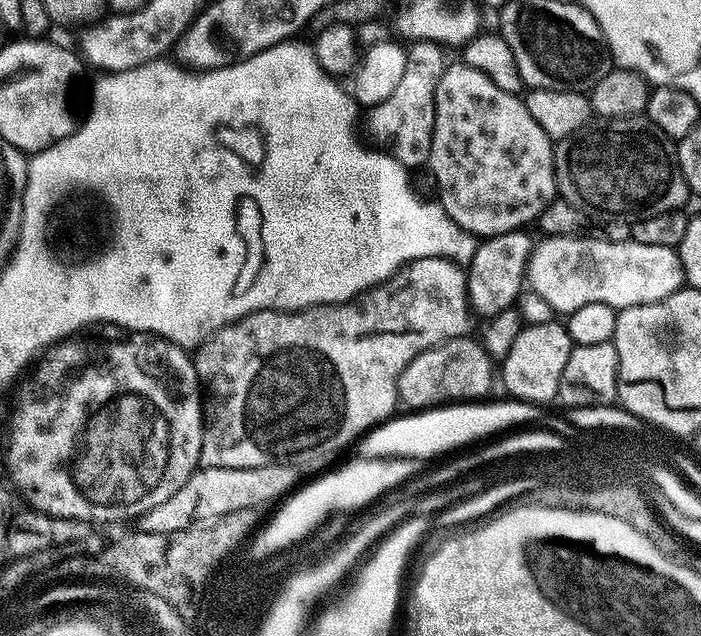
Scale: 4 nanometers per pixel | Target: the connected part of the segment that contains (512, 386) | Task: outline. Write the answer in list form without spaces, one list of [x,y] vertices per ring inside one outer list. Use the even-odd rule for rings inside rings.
[[[553,322],[542,326],[530,324],[521,327],[514,346],[510,346],[510,354],[506,354],[502,361],[504,388],[508,391],[505,393],[509,397],[537,406],[544,406],[547,400],[555,401],[562,369],[566,367],[566,358],[570,358],[572,347],[572,339],[563,323]]]

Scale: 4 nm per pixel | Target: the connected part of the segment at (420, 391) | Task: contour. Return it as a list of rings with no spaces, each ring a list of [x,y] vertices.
[[[471,335],[459,336],[453,340],[447,340],[444,344],[434,346],[414,358],[398,380],[398,390],[400,391],[399,403],[406,406],[408,410],[423,410],[439,408],[441,405],[450,405],[457,402],[483,401],[488,391],[492,388],[492,367],[494,361],[492,356],[484,348],[479,339],[472,340]]]

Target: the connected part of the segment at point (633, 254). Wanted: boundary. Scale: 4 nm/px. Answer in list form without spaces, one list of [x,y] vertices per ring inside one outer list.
[[[592,234],[544,236],[535,241],[532,256],[528,259],[526,284],[534,294],[542,294],[556,314],[573,312],[589,302],[606,302],[606,306],[619,310],[668,297],[683,287],[684,271],[679,253],[670,247],[642,246],[642,242],[631,239],[626,242],[610,242],[603,238],[595,240]]]

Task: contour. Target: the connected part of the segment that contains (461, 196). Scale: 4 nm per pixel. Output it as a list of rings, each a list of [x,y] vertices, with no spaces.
[[[463,62],[449,63],[442,78],[438,78],[434,138],[426,168],[432,171],[432,180],[436,183],[435,199],[440,208],[462,231],[477,238],[527,229],[528,223],[539,221],[542,210],[558,196],[554,142],[546,130],[530,118],[530,110],[526,110],[517,93],[494,86],[482,70],[474,70]]]

